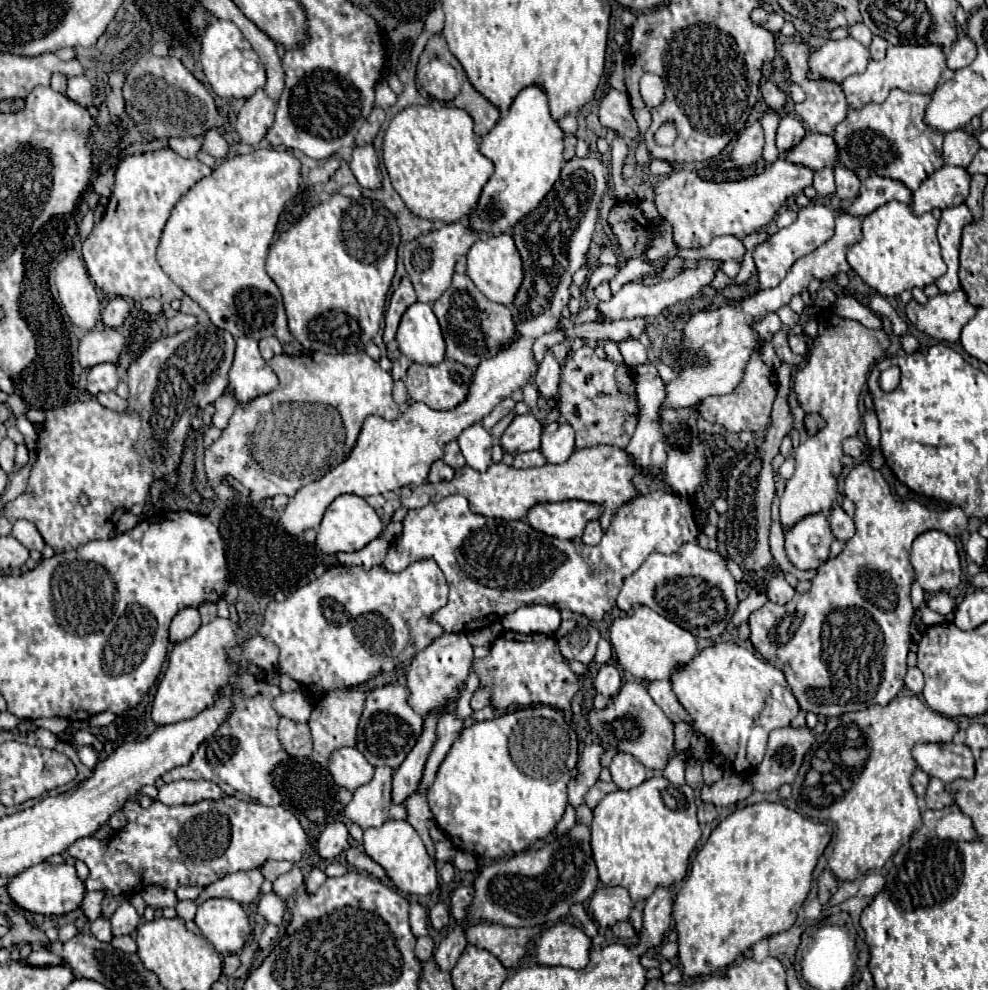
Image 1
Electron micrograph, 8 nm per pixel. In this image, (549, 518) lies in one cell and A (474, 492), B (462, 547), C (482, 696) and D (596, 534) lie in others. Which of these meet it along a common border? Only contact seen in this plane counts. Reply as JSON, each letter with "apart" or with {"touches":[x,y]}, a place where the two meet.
{"A":{"touches":[567,500]},"B":{"touches":[544,532]},"C":"apart","D":{"touches":[586,524]}}

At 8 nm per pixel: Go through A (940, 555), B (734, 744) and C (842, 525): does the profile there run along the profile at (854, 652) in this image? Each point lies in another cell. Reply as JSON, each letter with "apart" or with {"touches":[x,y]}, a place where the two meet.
{"A":{"touches":[915,539]},"B":{"touches":[783,674]},"C":{"touches":[854,528]}}

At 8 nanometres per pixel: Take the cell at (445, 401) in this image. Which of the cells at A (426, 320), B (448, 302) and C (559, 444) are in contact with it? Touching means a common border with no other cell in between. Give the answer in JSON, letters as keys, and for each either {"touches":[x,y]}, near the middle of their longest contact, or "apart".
{"A":{"touches":[428,365]},"B":{"touches":[460,362]},"C":"apart"}

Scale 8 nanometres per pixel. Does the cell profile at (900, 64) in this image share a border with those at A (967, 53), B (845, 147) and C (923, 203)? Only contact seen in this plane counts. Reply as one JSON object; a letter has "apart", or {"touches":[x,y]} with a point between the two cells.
{"A":{"touches":[946,57]},"B":{"touches":[887,97]},"C":"apart"}

